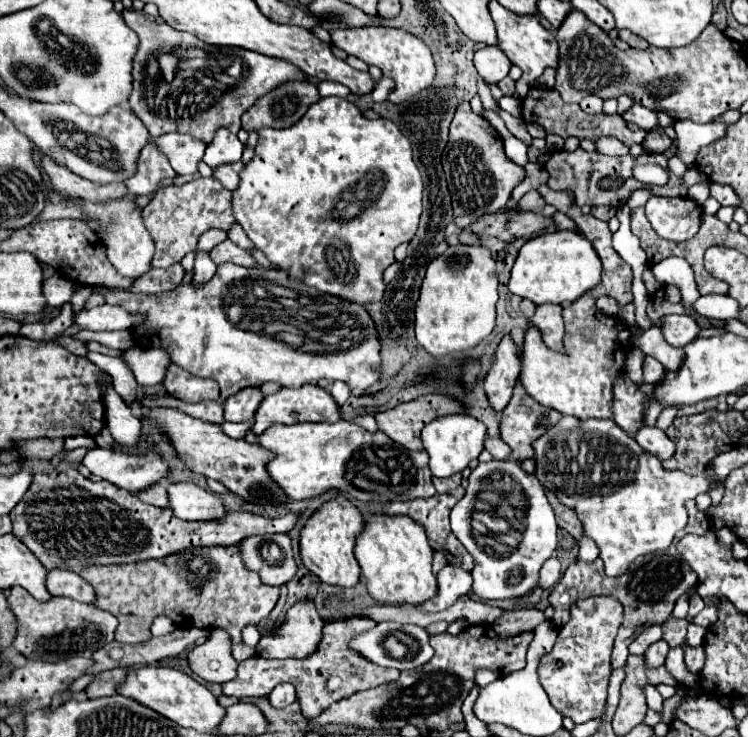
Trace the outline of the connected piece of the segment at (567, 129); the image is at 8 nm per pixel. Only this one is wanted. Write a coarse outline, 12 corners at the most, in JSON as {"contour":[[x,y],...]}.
{"contour":[[536,85],[522,117],[564,139],[616,137],[626,147],[646,131],[630,131],[620,115],[586,115]]}

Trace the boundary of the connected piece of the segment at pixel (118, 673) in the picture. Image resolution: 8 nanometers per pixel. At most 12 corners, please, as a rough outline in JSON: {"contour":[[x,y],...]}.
{"contour":[[112,669],[96,675],[86,687],[88,699],[116,693],[126,669]]}

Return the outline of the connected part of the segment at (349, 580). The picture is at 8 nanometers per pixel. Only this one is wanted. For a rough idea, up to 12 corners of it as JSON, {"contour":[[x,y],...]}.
{"contour":[[344,497],[304,525],[300,555],[326,585],[354,587],[364,517]]}

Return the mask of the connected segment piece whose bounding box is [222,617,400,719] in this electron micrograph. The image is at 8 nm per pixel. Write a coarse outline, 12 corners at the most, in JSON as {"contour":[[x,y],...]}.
{"contour":[[328,623],[304,659],[250,657],[224,683],[236,699],[292,683],[306,719],[358,691],[390,683],[348,641],[372,625]]}

